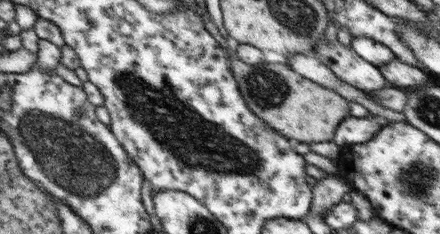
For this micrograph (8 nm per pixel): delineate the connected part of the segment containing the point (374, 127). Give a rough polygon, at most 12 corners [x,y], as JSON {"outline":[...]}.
{"outline":[[375,114],[345,117],[332,142],[365,143],[385,125]]}

